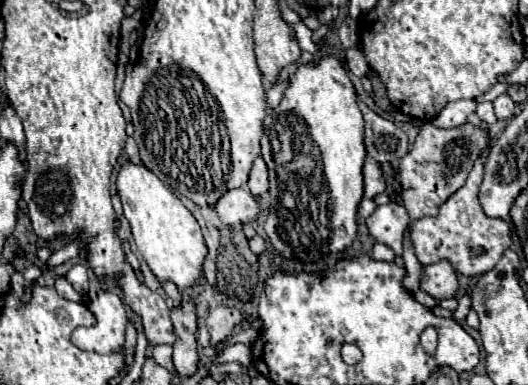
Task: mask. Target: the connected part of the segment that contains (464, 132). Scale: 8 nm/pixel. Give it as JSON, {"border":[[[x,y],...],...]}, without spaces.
{"border":[[[432,122],[422,124],[412,150],[400,160],[396,170],[396,182],[402,188],[402,200],[410,218],[438,214],[440,206],[464,186],[474,160],[484,152],[488,144],[488,132],[472,124],[460,128],[436,128]]]}

